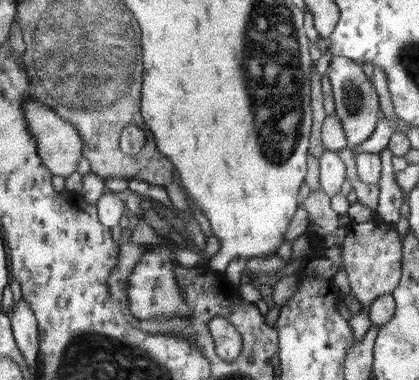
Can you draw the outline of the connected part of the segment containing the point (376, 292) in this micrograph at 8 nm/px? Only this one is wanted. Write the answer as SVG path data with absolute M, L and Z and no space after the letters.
M375 216L367 222L356 223L353 220L343 227L344 237L341 244L341 258L343 268L347 274L350 291L360 304L357 314L353 314L347 321L353 334L354 347L364 338L370 326L368 308L372 300L383 294L391 294L400 279L400 238L395 232L395 226L384 223Z

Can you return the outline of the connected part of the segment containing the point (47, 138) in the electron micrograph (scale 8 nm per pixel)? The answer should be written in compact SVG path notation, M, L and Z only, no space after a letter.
M35 99L27 100L23 104L24 114L28 121L28 129L37 139L39 145L40 157L44 160L45 166L51 170L54 175L62 176L65 179L77 172L77 164L83 158L83 143L82 136L79 134L75 125L57 114L47 105L39 104Z

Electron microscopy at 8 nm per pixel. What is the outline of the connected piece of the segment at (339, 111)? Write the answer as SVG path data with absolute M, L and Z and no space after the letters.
M332 56L325 74L328 76L332 90L334 115L340 120L347 146L352 148L367 140L374 132L375 123L378 121L377 114L379 114L377 94L373 85L361 71L361 66L344 56Z

